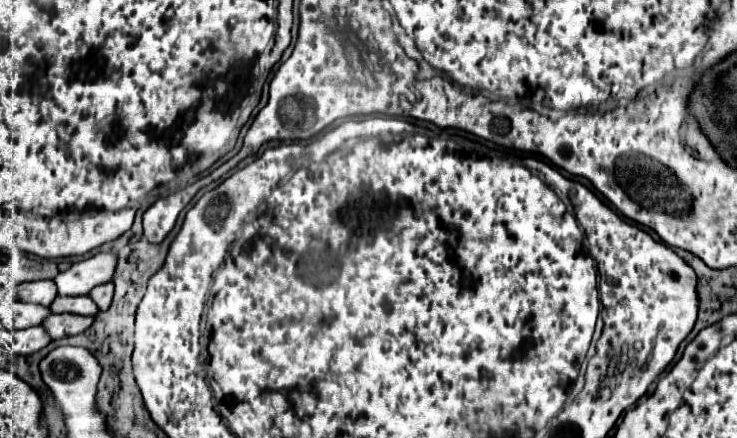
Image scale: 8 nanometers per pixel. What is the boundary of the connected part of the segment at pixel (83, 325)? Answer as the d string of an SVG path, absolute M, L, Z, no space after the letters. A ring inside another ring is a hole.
M51 313L43 327L49 331L49 335L53 339L63 339L63 337L69 337L69 335L79 335L83 331L87 331L91 325L93 325L95 317L83 317L83 315L55 315Z

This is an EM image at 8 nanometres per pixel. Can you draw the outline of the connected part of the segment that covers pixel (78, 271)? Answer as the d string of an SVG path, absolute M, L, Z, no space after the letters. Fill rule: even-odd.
M97 253L71 265L55 277L59 295L87 295L93 287L109 283L117 265L117 255Z

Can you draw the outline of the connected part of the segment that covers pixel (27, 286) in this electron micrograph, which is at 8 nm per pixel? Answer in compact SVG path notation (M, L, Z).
M31 281L17 285L17 293L21 301L27 303L39 303L43 307L49 307L51 301L57 297L57 289L53 281Z

